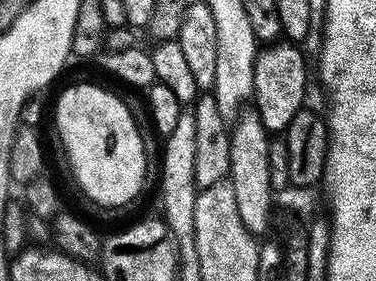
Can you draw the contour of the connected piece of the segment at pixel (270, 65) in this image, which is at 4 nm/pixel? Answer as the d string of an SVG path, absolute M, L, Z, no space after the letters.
M278 41L266 46L255 61L255 110L263 125L271 133L284 133L289 130L291 121L306 110L305 98L309 95L309 63L300 46L288 41Z

